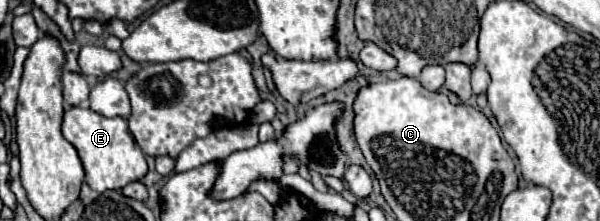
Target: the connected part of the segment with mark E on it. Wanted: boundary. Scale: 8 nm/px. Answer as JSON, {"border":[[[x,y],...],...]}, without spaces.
{"border":[[[70,108],[64,112],[62,134],[76,148],[86,172],[86,184],[96,192],[120,190],[126,184],[144,178],[148,172],[144,152],[130,134],[126,118],[98,116],[96,112],[90,112],[90,108]]]}

